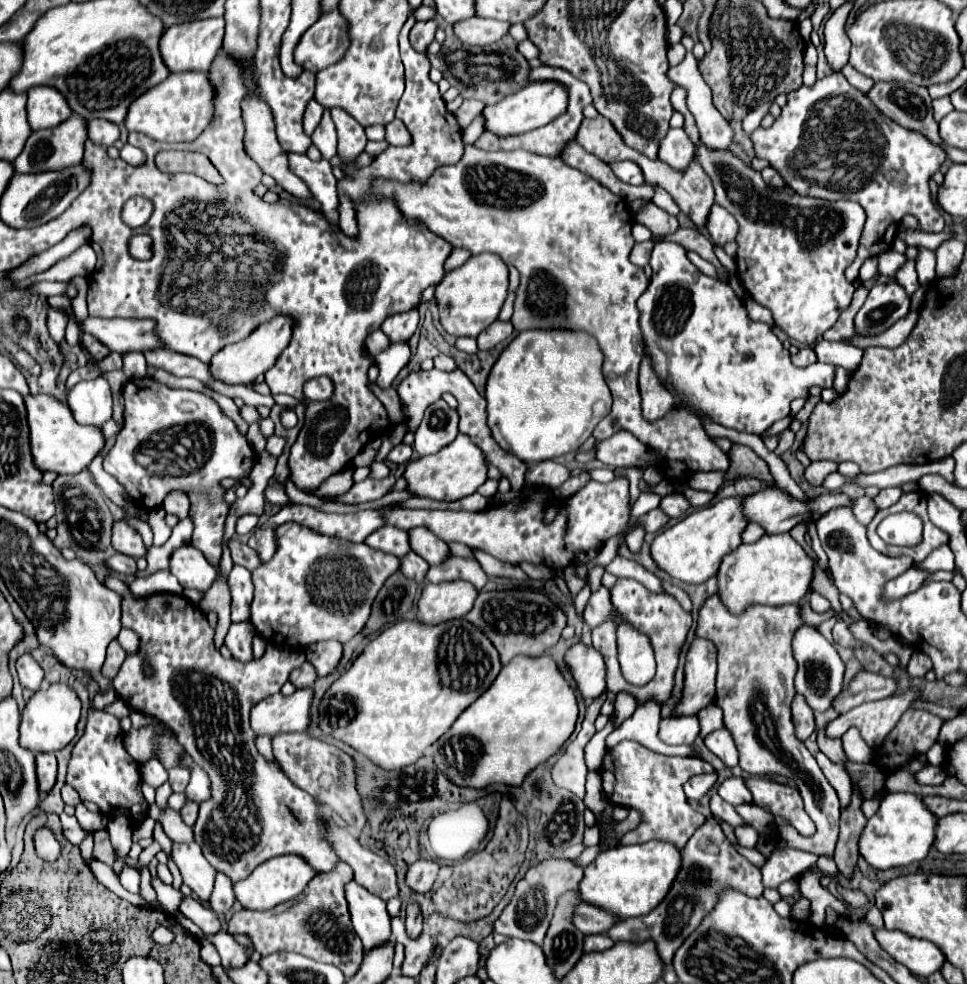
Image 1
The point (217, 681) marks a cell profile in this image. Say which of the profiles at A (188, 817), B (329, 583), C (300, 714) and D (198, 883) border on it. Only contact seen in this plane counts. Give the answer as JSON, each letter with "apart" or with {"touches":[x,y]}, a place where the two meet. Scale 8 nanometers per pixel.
{"A":{"touches":[196,816]},"B":{"touches":[285,646]},"C":{"touches":[252,706]},"D":{"touches":[205,857]}}

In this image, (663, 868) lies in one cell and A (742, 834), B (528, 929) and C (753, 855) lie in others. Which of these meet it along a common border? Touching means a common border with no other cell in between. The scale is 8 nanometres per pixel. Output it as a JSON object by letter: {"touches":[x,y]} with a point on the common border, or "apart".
{"A":"apart","B":{"touches":[580,880]},"C":"apart"}

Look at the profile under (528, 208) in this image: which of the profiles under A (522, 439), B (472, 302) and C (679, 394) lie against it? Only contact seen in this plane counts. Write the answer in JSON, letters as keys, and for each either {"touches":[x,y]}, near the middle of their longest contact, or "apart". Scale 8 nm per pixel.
{"A":{"touches":[601,363]},"B":{"touches":[491,252]},"C":{"touches":[638,318]}}

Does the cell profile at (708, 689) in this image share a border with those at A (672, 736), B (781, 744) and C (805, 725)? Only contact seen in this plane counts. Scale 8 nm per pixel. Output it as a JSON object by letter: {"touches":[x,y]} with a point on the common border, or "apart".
{"A":{"touches":[686,714]},"B":{"touches":[716,663]},"C":"apart"}

